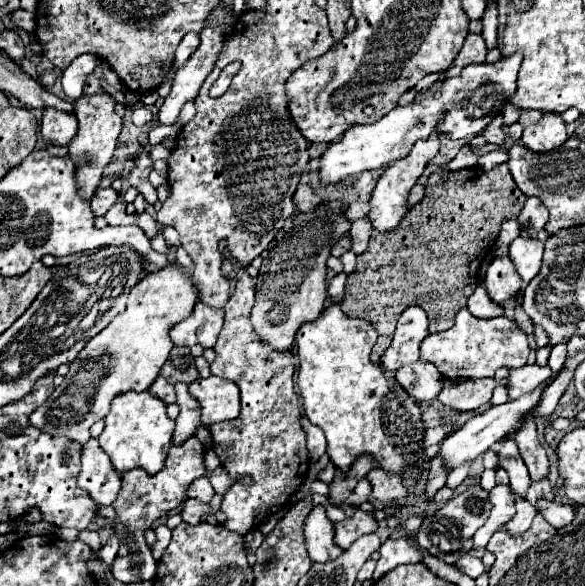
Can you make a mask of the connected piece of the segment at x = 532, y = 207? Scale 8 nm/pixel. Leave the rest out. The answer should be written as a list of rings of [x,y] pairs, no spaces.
[[[526,198],[524,208],[518,214],[518,224],[520,224],[520,234],[522,236],[534,236],[538,232],[544,230],[546,222],[548,222],[548,210],[542,204],[540,198]]]

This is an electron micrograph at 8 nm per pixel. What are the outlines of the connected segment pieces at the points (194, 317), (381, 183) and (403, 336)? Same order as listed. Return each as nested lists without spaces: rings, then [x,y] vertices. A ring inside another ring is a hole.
[[[196,302],[192,314],[170,328],[170,338],[176,346],[200,344],[204,348],[212,348],[220,334],[222,320],[224,310],[216,310],[202,302]]]
[[[432,132],[432,136],[428,136],[428,140],[418,140],[410,154],[392,162],[392,166],[388,166],[384,170],[384,174],[378,178],[376,182],[376,188],[370,196],[370,212],[368,212],[368,218],[372,222],[372,226],[380,232],[386,232],[386,230],[394,230],[400,222],[400,218],[406,214],[406,196],[410,192],[410,188],[416,184],[416,180],[422,176],[426,164],[438,154],[440,150],[440,134],[438,132]]]
[[[408,306],[396,326],[390,348],[382,354],[382,366],[388,372],[398,370],[404,364],[416,362],[420,342],[428,336],[428,318],[420,306]]]

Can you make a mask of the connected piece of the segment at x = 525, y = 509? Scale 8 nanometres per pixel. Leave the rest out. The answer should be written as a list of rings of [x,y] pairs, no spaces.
[[[512,492],[512,498],[514,498],[514,506],[516,506],[516,514],[504,524],[504,530],[508,534],[522,534],[530,528],[534,516],[536,516],[536,510],[532,504],[528,504],[528,500],[516,496],[516,492]]]

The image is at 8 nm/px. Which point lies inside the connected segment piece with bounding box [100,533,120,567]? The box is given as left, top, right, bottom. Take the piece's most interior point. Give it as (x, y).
(108, 551)

